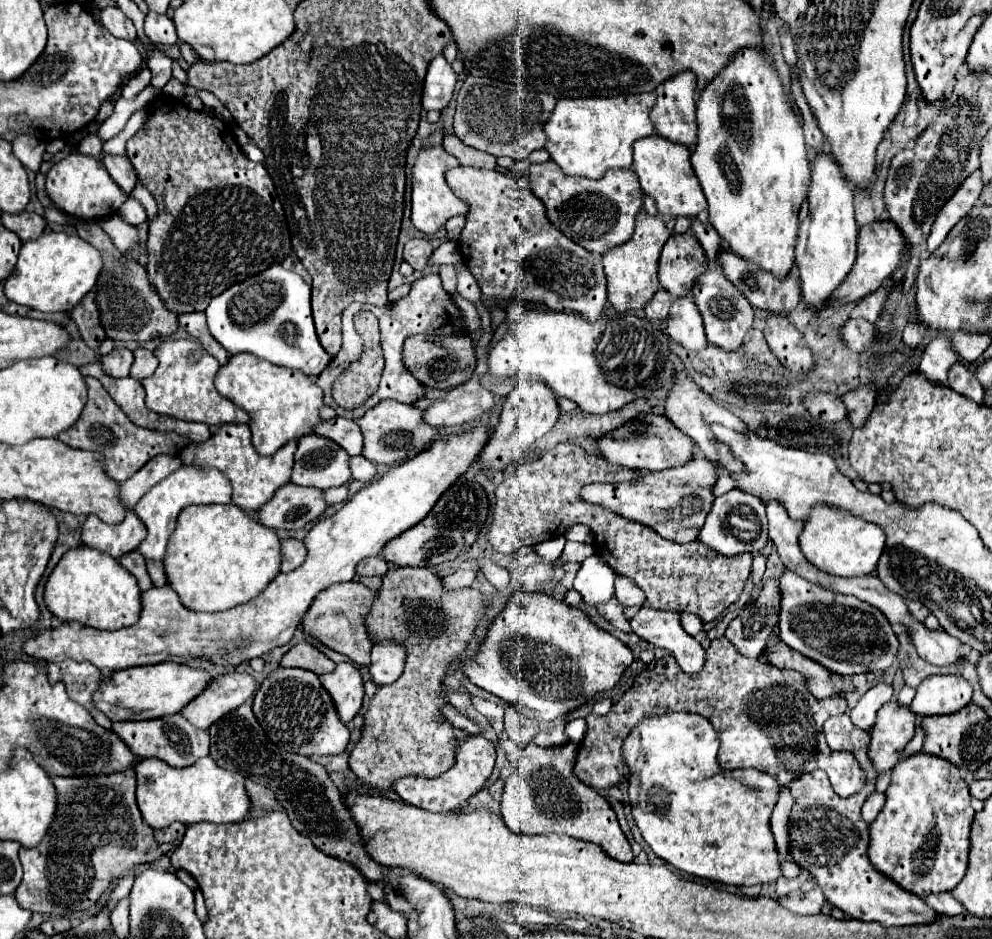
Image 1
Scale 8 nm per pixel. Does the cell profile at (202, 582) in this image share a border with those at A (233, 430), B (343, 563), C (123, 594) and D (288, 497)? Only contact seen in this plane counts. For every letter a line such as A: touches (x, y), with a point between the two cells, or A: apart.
A: touches (239, 507)
B: touches (222, 610)
C: apart
D: touches (264, 526)

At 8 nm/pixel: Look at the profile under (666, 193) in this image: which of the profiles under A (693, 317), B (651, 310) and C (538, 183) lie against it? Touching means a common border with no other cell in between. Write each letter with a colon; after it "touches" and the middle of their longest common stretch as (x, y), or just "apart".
A: apart
B: apart
C: touches (638, 180)

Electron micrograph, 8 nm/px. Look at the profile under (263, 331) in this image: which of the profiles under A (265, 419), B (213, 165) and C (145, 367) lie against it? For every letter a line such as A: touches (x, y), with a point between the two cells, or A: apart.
A: touches (273, 363)
B: touches (238, 282)
C: apart

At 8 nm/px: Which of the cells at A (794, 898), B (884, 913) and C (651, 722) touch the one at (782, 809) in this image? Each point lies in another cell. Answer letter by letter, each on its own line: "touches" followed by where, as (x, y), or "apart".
A: apart
B: touches (788, 822)
C: touches (770, 818)

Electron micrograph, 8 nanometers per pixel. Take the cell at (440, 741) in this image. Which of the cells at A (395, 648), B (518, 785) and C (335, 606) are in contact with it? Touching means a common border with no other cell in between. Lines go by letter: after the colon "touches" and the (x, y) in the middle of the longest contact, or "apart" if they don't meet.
A: touches (405, 658)
B: apart
C: touches (368, 614)

